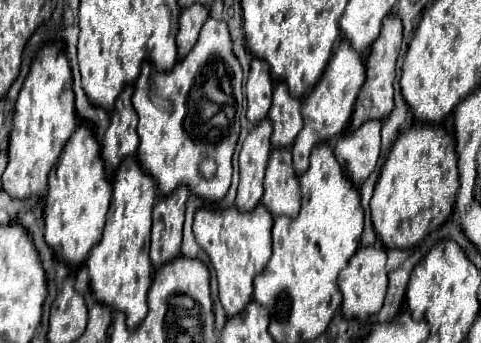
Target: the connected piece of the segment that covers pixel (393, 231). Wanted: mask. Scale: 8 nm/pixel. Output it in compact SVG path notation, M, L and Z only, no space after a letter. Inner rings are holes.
M414 124L412 128L398 134L396 142L390 148L390 154L382 166L380 178L370 200L374 230L382 238L386 248L412 248L416 246L430 230L438 228L448 220L454 210L454 198L458 190L458 168L456 168L456 144L454 138L442 128L432 124Z

